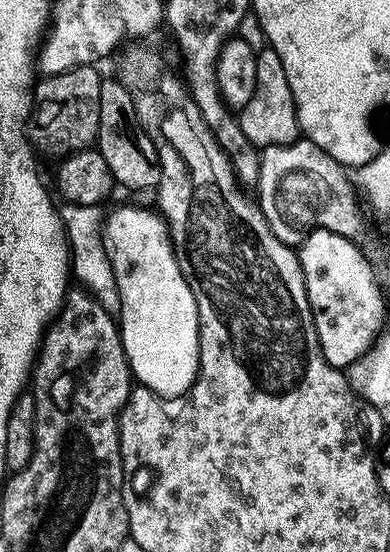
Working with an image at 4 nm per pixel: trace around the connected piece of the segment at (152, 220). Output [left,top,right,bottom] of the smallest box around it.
[104,205,200,399]

